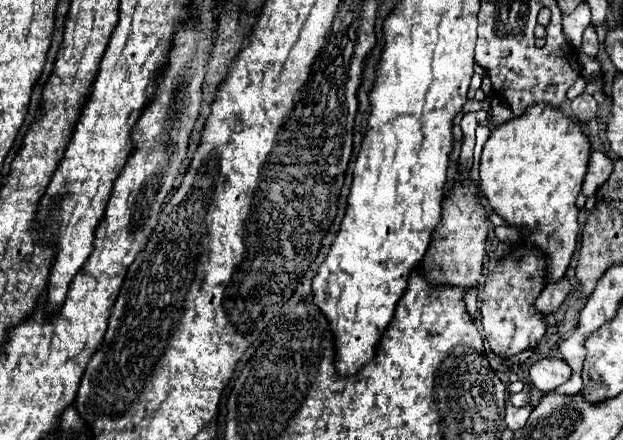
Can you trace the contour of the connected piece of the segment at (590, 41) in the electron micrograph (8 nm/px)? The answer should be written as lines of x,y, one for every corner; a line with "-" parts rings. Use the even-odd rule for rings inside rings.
587,26
585,32
583,32
581,52
583,52
583,54
589,54
589,56
595,56
595,54
597,54
597,48
599,48
599,42
597,42
595,28
593,28
593,26

